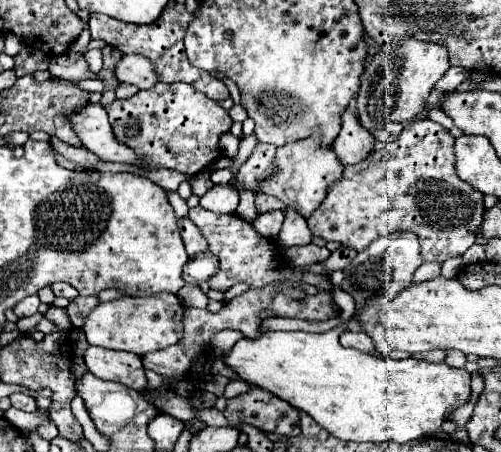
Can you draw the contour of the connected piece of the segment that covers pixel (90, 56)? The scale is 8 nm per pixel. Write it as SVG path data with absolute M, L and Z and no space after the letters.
M91 49L84 54L85 59L89 64L89 69L92 72L98 73L103 66L102 51L100 49Z

